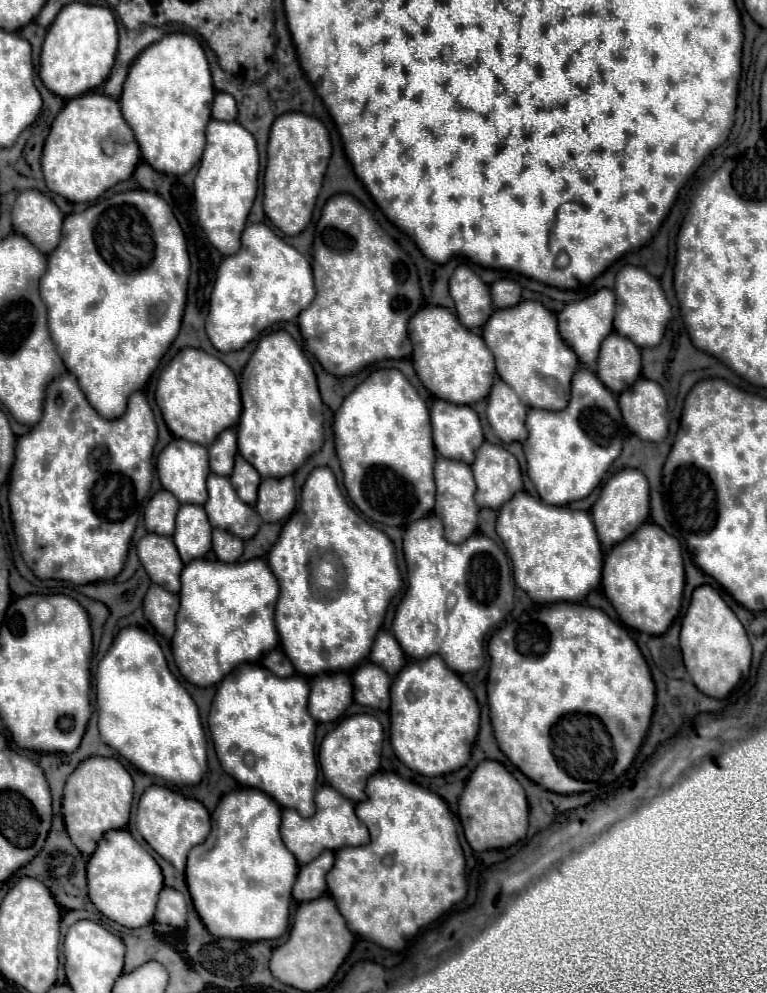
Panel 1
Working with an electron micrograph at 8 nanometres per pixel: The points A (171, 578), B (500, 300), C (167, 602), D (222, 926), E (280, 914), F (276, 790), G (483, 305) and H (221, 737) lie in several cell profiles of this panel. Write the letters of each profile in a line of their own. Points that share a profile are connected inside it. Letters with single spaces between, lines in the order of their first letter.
A
B
C
D E
F H
G

